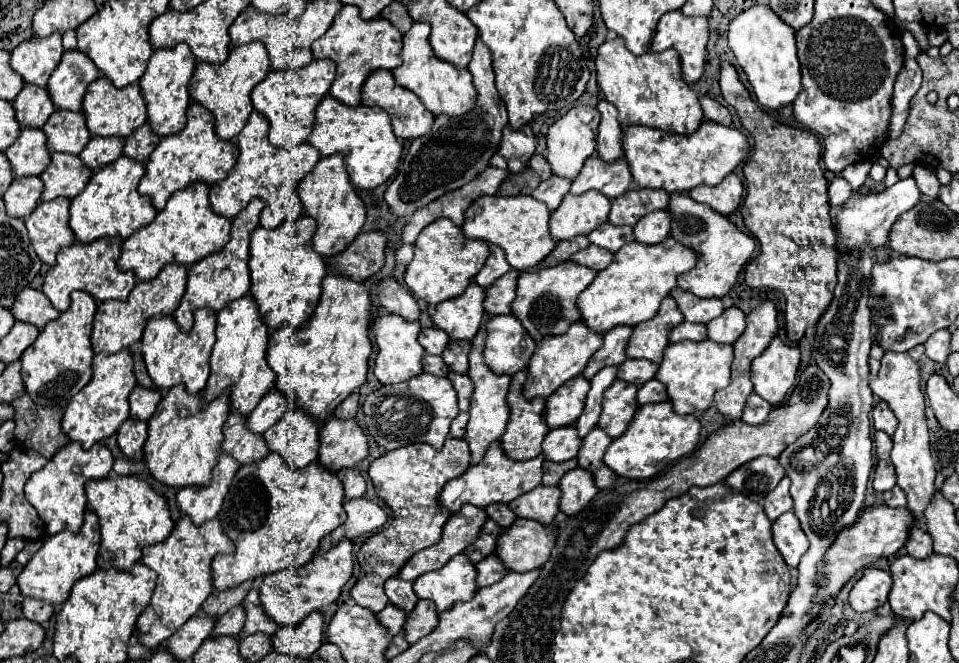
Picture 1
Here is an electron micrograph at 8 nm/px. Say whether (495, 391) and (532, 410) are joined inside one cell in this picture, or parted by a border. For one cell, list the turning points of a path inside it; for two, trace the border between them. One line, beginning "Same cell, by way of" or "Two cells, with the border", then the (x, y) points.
Two cells, with the border (499, 441), (499, 439), (503, 436), (503, 433), (505, 432), (507, 423), (509, 422), (510, 409), (507, 405), (506, 396), (509, 390), (511, 376)

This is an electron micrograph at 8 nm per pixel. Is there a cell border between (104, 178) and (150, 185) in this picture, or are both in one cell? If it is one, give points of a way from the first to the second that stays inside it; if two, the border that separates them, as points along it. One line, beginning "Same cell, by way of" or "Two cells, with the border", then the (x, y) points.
Two cells, with the border (144, 164), (145, 174), (139, 183), (138, 192), (149, 197), (153, 207), (158, 212)

